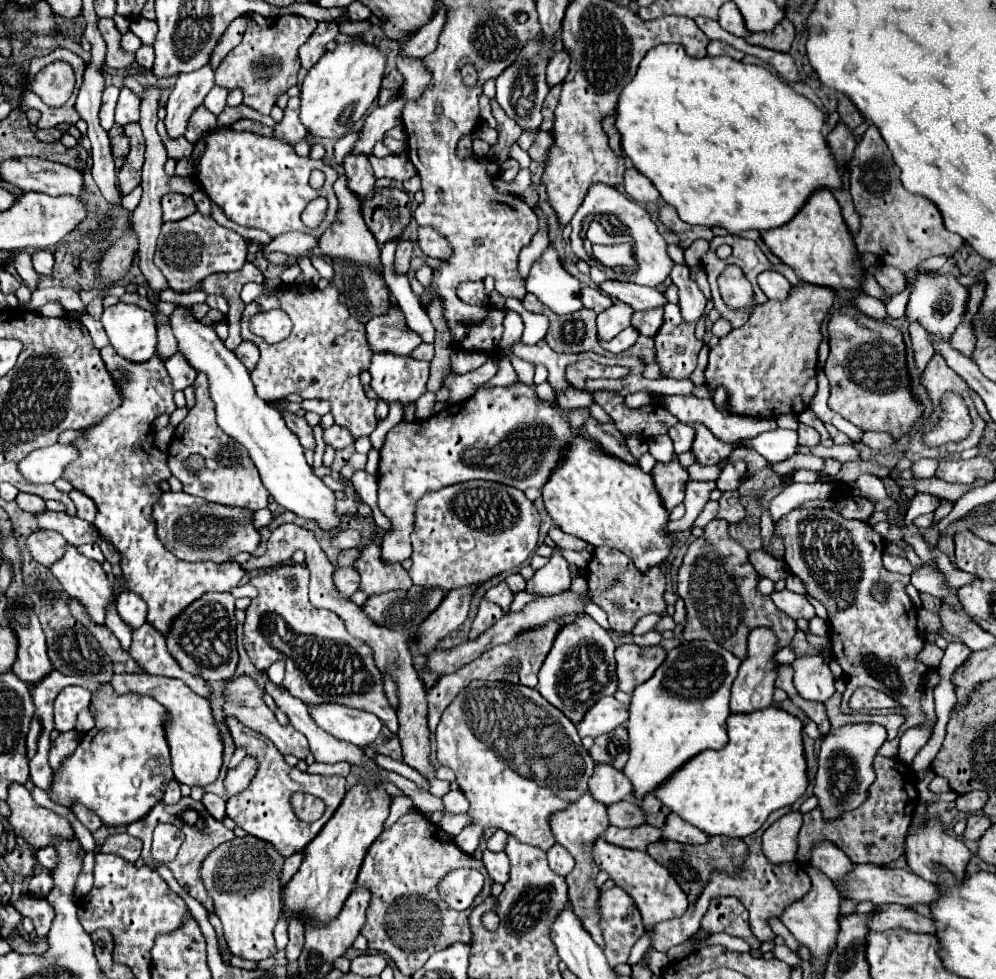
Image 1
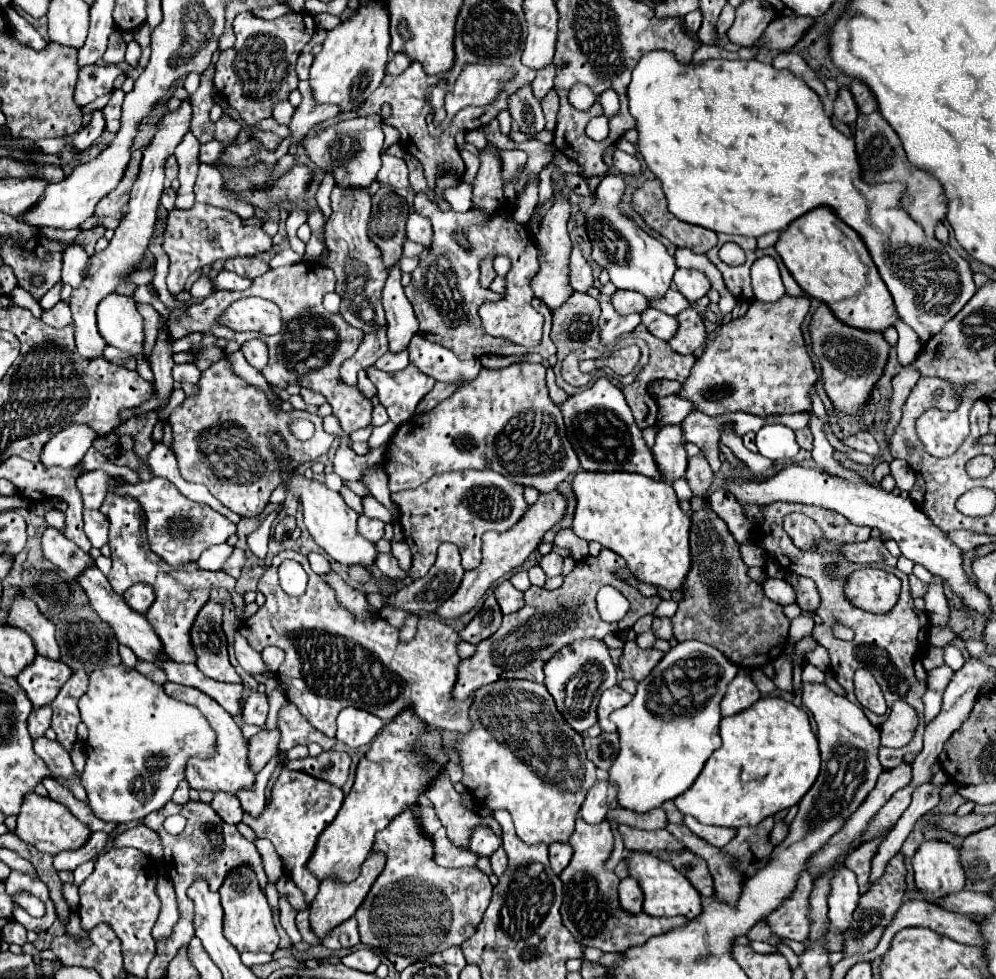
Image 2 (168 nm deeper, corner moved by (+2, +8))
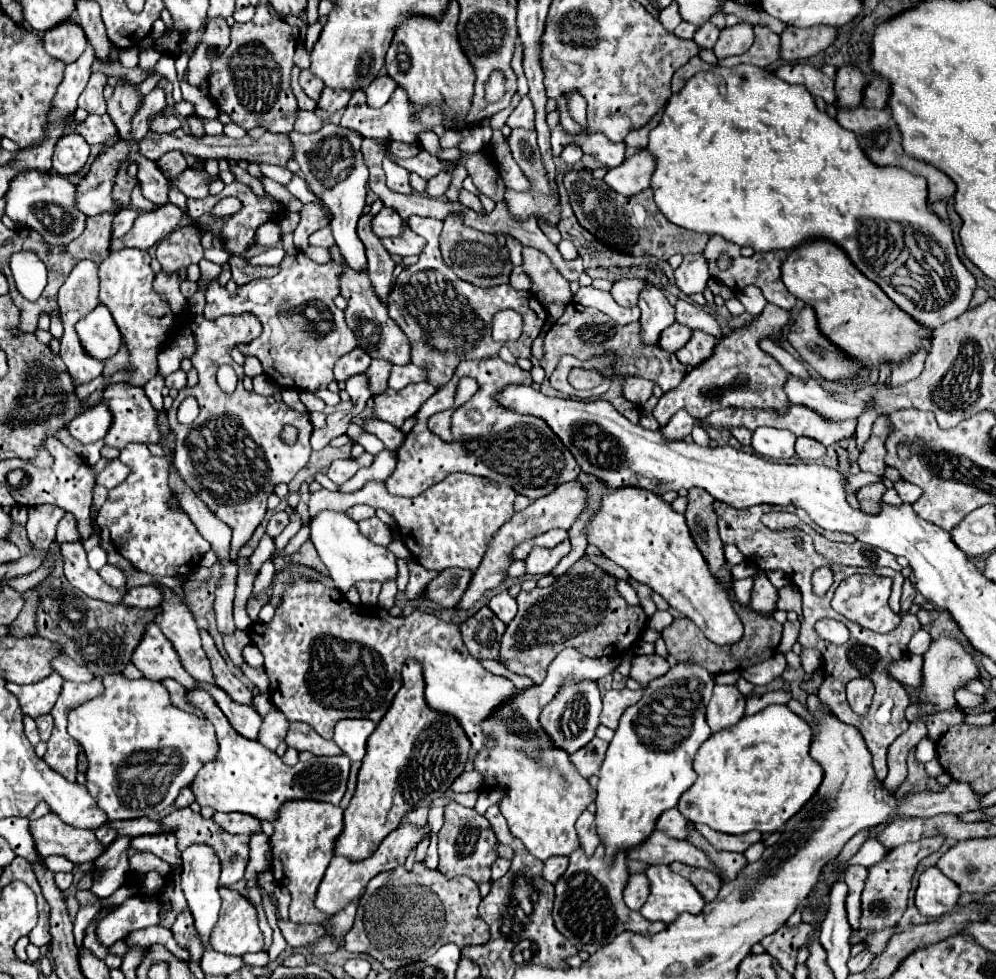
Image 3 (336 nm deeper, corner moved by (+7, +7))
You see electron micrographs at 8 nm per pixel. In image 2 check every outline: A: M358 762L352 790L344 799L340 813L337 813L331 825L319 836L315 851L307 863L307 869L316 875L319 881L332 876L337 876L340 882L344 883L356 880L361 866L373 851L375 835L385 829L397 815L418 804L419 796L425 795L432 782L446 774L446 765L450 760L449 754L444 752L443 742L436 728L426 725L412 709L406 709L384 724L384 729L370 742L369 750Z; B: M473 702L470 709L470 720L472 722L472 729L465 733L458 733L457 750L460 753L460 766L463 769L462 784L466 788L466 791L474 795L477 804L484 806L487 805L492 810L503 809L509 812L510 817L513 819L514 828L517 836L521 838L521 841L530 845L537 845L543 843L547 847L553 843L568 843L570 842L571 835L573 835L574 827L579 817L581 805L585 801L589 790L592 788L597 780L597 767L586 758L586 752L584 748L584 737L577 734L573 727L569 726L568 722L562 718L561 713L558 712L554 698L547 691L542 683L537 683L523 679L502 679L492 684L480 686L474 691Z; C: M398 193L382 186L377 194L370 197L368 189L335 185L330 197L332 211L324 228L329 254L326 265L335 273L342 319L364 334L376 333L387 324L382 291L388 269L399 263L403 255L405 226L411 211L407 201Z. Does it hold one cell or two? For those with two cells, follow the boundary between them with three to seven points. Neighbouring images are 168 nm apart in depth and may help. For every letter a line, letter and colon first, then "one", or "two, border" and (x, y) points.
A: one
B: one
C: two, border (372, 197), (366, 231), (368, 238), (378, 249), (384, 265), (388, 268)

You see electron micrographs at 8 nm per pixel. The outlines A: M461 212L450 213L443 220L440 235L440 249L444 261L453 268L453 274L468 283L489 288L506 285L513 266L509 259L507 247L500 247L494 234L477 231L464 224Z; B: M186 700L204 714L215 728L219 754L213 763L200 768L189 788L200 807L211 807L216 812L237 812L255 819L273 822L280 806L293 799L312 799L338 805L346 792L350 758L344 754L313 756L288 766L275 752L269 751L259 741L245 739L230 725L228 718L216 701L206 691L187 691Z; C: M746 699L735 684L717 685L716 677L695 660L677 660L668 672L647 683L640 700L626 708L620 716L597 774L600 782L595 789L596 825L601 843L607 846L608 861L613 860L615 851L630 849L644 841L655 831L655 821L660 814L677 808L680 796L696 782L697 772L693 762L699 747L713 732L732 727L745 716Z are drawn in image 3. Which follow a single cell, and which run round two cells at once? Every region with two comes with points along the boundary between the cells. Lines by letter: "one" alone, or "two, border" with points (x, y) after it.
A: one
B: one
C: two, border (716, 684), (713, 687), (705, 711), (707, 725), (713, 731)

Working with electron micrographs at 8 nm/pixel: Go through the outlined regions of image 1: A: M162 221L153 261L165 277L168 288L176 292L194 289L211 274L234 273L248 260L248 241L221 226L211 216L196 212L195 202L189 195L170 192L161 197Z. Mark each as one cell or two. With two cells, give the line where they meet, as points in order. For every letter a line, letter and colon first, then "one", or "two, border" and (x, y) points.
A: two, border (195, 212), (174, 221), (163, 221)

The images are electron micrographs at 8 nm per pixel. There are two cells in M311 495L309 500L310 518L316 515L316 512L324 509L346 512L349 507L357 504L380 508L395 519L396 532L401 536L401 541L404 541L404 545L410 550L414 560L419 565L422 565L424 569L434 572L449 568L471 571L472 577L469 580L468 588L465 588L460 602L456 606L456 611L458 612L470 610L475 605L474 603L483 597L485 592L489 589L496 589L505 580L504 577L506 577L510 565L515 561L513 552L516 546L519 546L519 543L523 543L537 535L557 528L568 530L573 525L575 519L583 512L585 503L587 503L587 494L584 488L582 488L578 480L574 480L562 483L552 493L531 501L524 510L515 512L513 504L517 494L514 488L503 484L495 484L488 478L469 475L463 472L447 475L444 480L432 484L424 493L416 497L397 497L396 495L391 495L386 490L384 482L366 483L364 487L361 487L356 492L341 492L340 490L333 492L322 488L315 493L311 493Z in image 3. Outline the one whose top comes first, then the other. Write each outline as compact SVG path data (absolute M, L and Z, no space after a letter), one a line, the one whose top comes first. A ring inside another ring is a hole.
M463 472L447 475L444 480L432 484L416 497L391 495L384 482L366 483L356 492L333 492L322 488L311 495L310 518L324 509L346 512L349 507L357 504L383 509L395 519L396 532L414 560L424 569L434 572L449 568L471 572L476 570L485 552L485 540L492 536L501 524L510 520L515 512L513 504L517 496L516 490L510 486L495 484L488 478Z
M574 480L562 483L552 493L531 501L524 510L514 512L509 521L501 524L501 527L497 528L492 536L485 540L485 552L481 557L480 566L472 572L468 588L465 588L463 595L461 595L456 611L466 612L470 610L485 592L489 589L496 589L505 580L504 577L506 577L510 565L515 561L513 552L519 543L557 528L568 530L585 509L585 503L587 503L587 494L580 482Z

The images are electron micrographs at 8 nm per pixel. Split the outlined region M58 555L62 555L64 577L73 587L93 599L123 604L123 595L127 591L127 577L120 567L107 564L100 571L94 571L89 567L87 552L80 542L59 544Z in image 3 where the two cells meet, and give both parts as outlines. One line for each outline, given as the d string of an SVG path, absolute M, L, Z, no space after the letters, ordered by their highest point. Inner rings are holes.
M61 543L59 544L58 555L62 555L64 577L73 587L88 597L93 597L93 599L99 599L105 603L123 604L123 595L127 589L117 590L109 587L99 573L89 567L87 552L84 550L83 543Z
M107 564L105 567L102 567L100 571L97 571L97 573L99 573L100 577L104 579L105 583L108 583L109 587L113 587L113 589L117 590L127 589L126 573L124 573L120 567Z

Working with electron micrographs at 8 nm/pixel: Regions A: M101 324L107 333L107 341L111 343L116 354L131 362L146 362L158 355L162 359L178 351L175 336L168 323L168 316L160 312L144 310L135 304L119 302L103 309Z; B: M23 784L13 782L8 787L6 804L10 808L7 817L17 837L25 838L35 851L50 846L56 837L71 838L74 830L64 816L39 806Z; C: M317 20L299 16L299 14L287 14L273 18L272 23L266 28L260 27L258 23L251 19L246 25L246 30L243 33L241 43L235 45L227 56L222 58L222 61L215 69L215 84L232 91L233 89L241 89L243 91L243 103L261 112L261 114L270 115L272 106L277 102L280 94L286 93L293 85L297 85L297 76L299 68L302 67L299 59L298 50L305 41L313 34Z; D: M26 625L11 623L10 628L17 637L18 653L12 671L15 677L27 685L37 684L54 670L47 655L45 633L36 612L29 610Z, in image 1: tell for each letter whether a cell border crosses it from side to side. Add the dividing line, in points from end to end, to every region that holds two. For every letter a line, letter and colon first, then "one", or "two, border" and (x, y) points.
A: two, border (154, 312), (157, 331), (157, 354)
B: one
C: one
D: one

